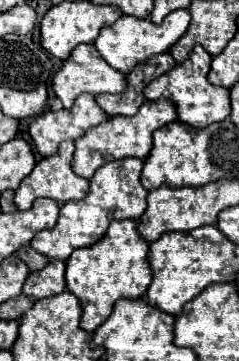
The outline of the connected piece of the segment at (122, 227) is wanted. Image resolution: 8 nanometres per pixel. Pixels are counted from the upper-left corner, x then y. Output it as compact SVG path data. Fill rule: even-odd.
M138 220L110 222L102 240L86 248L76 248L66 260L66 284L82 304L84 314L80 328L86 332L94 332L112 314L116 300L142 298L150 282L152 270L148 266L148 242L138 234Z

